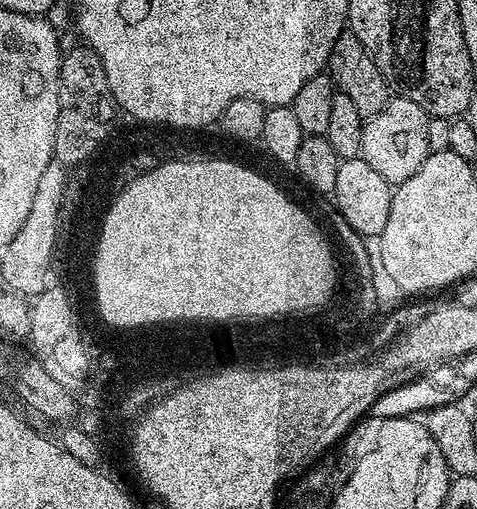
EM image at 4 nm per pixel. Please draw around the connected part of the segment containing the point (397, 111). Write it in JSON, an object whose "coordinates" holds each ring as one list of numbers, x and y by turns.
{"coordinates":[[400,95,394,96,379,111,379,115,368,118,363,127,363,147,361,158,371,163,374,171,379,171,383,179,391,187,402,185,419,167,423,167,423,159,427,159,431,152,427,143,427,127,429,126,429,114,419,107,419,103,411,103,411,99]]}

